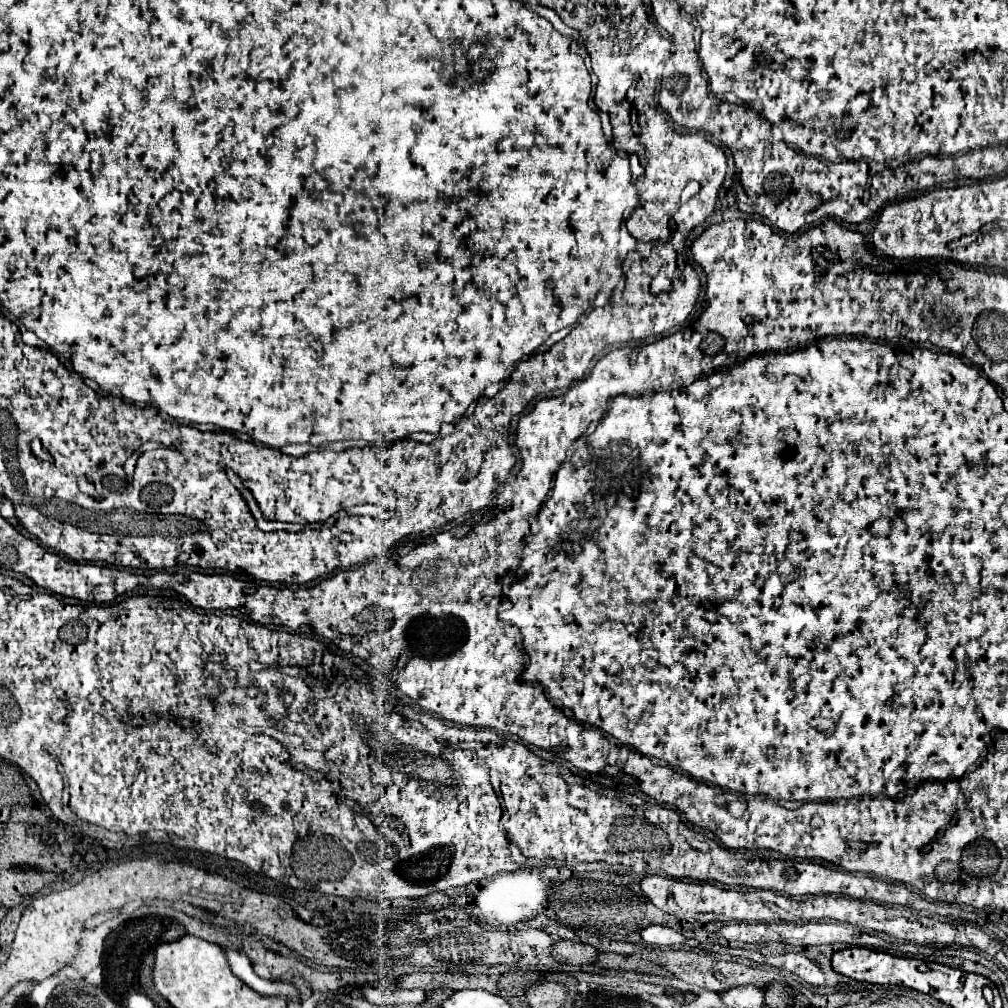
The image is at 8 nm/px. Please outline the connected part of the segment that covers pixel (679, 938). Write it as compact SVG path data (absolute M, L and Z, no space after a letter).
M648 926L642 930L642 940L648 946L658 946L660 950L666 950L666 946L682 946L682 942L686 942L686 936L666 926Z

